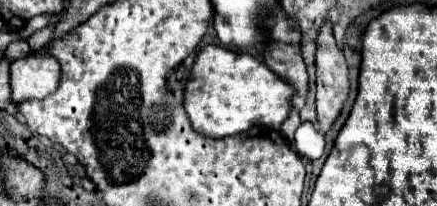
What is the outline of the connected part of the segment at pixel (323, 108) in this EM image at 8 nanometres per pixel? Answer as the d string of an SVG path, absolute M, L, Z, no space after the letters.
M329 24L317 38L317 120L327 132L343 110L349 96L349 76L343 52L337 48Z

